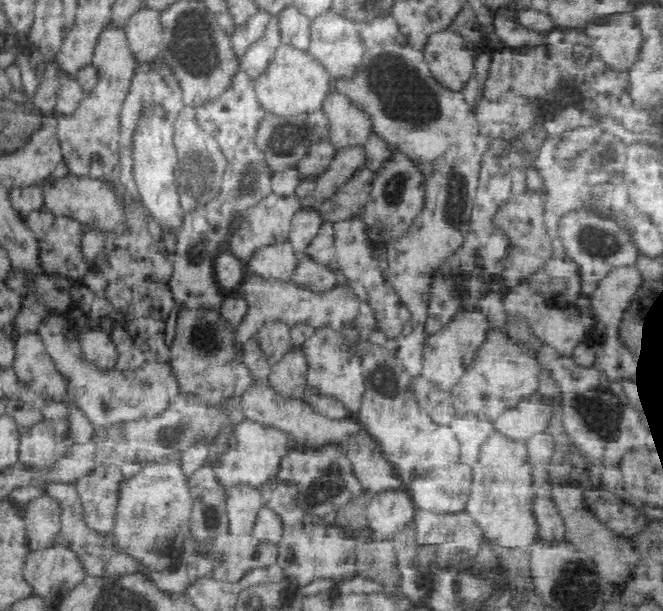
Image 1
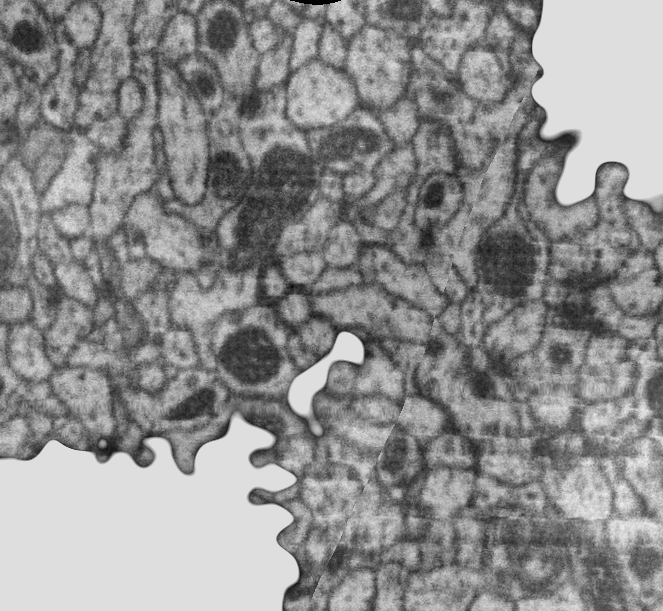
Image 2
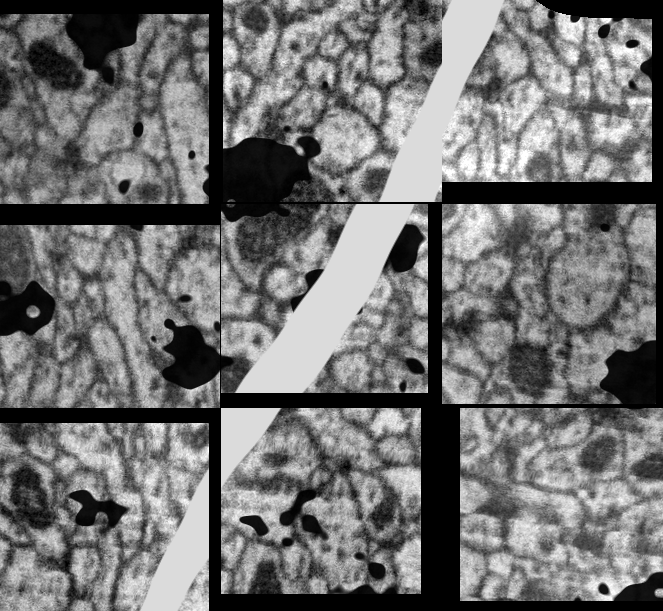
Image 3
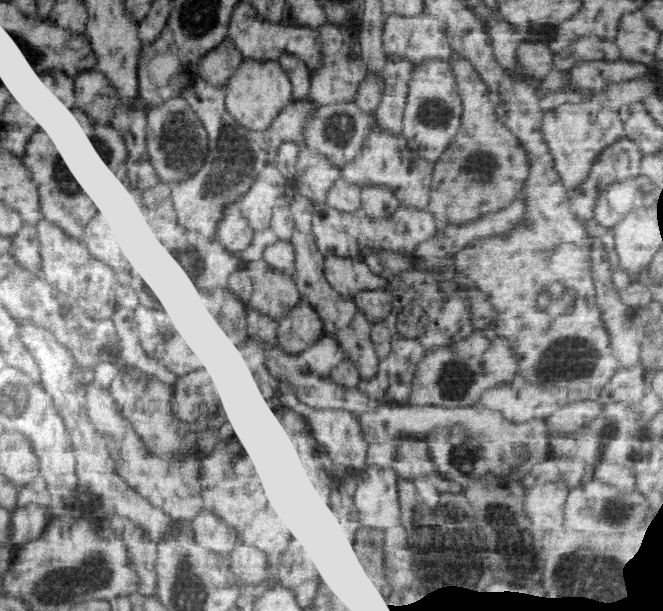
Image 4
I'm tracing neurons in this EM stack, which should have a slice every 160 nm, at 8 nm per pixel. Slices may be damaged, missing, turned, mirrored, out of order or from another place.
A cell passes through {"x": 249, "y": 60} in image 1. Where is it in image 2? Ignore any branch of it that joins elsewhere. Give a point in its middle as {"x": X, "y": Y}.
{"x": 307, "y": 37}

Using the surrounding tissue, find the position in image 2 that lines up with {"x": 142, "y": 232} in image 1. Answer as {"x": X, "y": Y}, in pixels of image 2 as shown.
{"x": 183, "y": 246}

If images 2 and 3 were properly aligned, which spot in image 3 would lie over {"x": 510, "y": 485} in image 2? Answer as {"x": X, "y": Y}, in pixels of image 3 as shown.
{"x": 526, "y": 571}

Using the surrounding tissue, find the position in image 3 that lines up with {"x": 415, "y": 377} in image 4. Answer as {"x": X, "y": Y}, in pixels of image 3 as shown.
{"x": 515, "y": 453}

